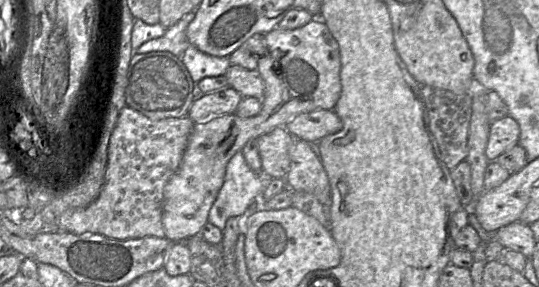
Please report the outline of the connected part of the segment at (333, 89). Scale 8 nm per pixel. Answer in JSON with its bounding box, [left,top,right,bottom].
[162,18,341,242]

